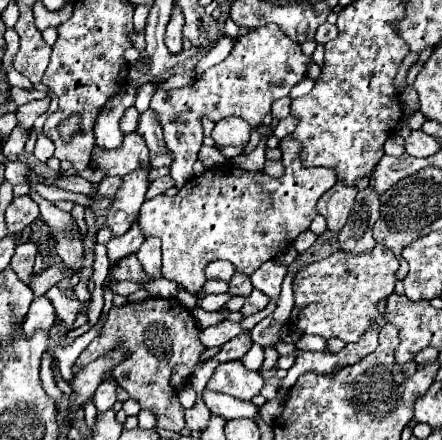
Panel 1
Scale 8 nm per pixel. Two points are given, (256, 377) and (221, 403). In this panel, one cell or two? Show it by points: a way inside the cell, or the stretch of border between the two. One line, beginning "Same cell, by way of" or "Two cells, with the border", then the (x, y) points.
Two cells, with the border (205, 389), (214, 392), (223, 392), (224, 394), (228, 394), (228, 396), (238, 398), (238, 400), (252, 401)

